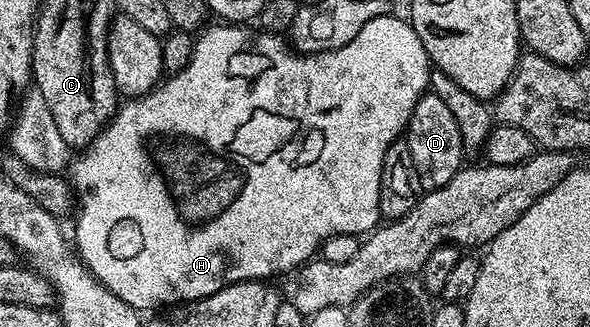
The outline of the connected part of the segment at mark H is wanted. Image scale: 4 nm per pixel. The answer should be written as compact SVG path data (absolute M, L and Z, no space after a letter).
M395 16L369 19L369 23L365 23L365 27L361 27L361 31L357 31L357 35L353 35L345 47L324 53L301 53L292 48L282 36L274 33L250 33L247 27L235 23L215 23L219 25L212 29L204 28L195 37L193 55L180 73L168 76L144 97L120 104L109 127L69 165L69 185L77 198L77 209L79 205L73 245L80 261L97 278L99 284L113 291L117 299L131 305L136 311L151 309L154 305L170 307L200 301L202 297L213 295L236 281L271 279L274 273L290 274L312 260L311 249L318 250L324 241L337 233L370 234L381 221L379 192L381 167L385 161L383 153L404 136L413 109L428 92L433 68L410 20L403 18L402 21Z

